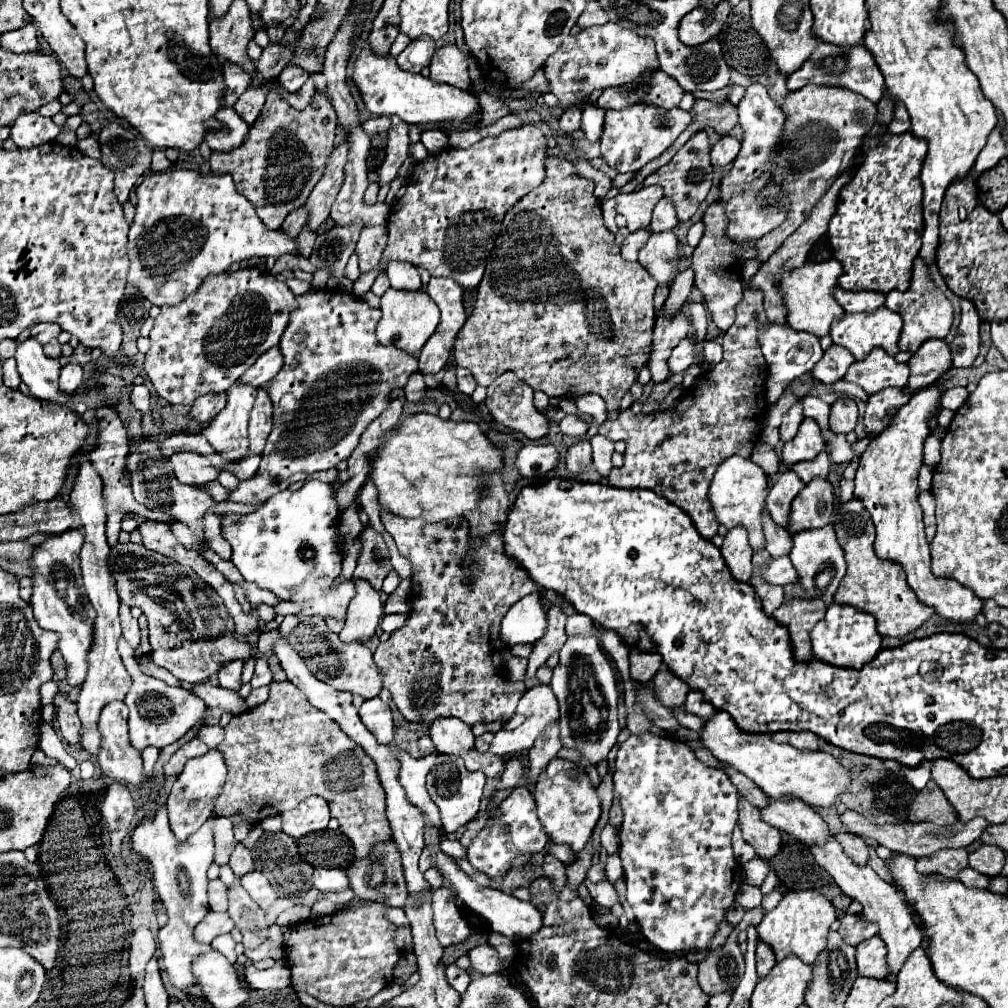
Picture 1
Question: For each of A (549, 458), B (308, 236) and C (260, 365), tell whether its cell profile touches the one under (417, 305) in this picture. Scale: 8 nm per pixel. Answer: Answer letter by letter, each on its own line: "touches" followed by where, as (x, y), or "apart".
A: apart
B: apart
C: apart

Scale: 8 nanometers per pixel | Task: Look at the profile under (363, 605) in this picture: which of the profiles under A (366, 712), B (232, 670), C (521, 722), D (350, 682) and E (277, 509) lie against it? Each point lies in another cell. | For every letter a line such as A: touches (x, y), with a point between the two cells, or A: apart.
A: apart
B: apart
C: apart
D: touches (349, 641)
E: touches (352, 598)

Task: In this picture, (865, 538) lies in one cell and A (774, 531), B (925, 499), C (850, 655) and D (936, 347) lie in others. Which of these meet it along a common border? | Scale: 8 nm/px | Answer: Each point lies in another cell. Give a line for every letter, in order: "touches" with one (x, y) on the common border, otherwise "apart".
A: apart
B: apart
C: touches (864, 612)
D: apart

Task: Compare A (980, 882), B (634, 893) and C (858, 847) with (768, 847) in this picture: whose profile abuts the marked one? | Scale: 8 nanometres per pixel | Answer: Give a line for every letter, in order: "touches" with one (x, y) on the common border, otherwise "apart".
A: apart
B: touches (737, 809)
C: apart

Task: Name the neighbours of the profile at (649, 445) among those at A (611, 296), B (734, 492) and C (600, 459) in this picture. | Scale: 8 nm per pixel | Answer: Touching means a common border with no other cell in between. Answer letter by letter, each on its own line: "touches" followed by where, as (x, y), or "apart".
A: touches (613, 418)
B: touches (712, 479)
C: touches (605, 437)

